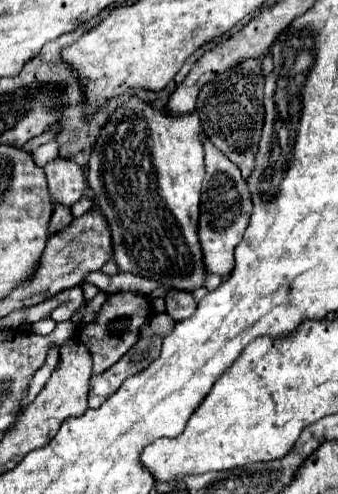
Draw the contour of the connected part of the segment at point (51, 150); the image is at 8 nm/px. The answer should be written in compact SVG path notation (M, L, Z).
M50 141L46 145L40 145L36 151L32 151L32 157L34 157L36 165L44 167L48 161L52 161L58 155L58 149L60 149L58 141Z

